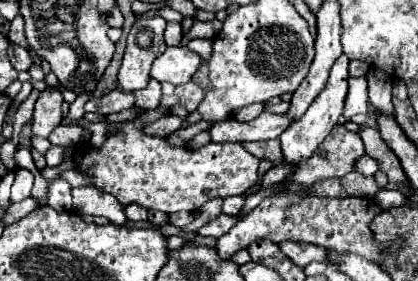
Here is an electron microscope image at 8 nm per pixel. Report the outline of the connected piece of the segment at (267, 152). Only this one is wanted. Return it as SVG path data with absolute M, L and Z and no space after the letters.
M268 139L268 141L256 141L256 143L242 143L252 155L256 155L258 159L268 159L274 165L278 165L282 161L282 153L280 153L280 143L278 139Z

